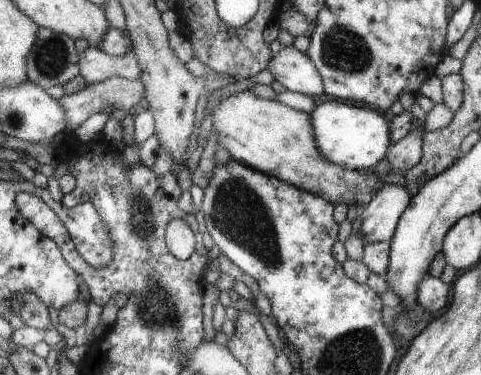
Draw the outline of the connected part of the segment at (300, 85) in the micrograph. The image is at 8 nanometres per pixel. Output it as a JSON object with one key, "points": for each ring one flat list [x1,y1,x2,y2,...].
{"points":[[293,45,282,46,267,68,274,81,288,91,314,98,324,94,325,82,322,81,317,66,306,53,298,51]]}

